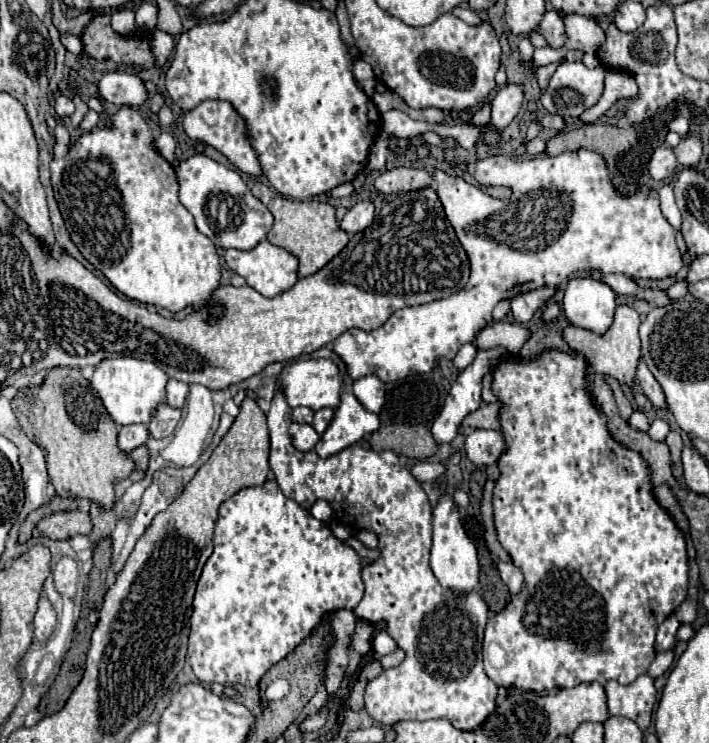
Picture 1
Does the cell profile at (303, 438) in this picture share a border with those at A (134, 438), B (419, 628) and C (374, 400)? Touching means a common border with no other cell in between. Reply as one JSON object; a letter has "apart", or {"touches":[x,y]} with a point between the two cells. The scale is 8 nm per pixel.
{"A":"apart","B":{"touches":[293,444]},"C":"apart"}

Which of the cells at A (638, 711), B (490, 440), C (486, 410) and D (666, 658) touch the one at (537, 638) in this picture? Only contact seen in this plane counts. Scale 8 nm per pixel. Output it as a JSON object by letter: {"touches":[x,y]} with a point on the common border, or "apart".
{"A":{"touches":[621,683]},"B":{"touches":[504,446]},"C":{"touches":[497,415]},"D":{"touches":[651,662]}}

